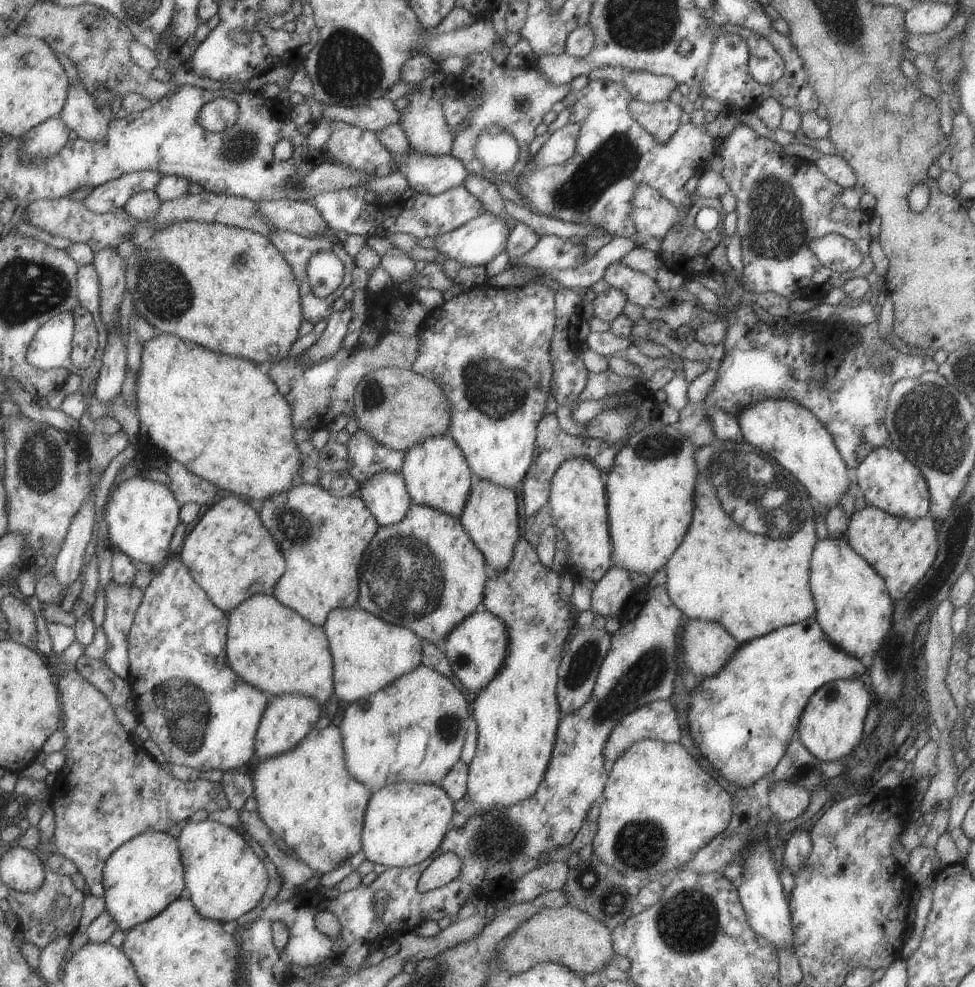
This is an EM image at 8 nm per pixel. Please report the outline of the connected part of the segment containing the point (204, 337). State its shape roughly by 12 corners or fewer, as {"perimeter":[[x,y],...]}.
{"perimeter":[[176,221],[125,259],[159,332],[254,362],[303,320],[263,234]]}

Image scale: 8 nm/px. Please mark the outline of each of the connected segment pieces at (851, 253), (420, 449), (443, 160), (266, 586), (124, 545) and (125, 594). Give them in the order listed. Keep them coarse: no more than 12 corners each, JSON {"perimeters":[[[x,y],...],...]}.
{"perimeters":[[[830,233],[811,249],[825,267],[853,271],[863,261],[849,238]],[[449,433],[412,445],[414,503],[461,517],[475,477]],[[393,154],[410,187],[437,195],[468,174],[452,155]],[[222,498],[181,561],[228,614],[272,595],[282,549],[252,503]],[[168,486],[111,487],[112,544],[156,570],[182,527]],[[111,580],[105,663],[129,675],[128,635],[142,590]]]}

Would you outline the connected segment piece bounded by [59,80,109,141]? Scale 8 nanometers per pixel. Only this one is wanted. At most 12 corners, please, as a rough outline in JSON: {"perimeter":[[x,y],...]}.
{"perimeter":[[81,80],[70,84],[59,117],[84,140],[109,121]]}

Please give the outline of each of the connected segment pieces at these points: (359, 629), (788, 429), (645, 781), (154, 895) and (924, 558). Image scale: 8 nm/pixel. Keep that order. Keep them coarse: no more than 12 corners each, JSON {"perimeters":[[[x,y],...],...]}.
{"perimeters":[[[371,612],[323,624],[335,693],[354,702],[422,662],[423,639]],[[759,398],[744,442],[838,505],[853,471],[830,432],[790,399]],[[682,744],[615,761],[594,854],[671,874],[728,828],[732,796]],[[144,831],[103,868],[120,929],[158,916],[185,888],[173,831]],[[867,504],[845,537],[907,595],[932,566],[938,526]]]}

